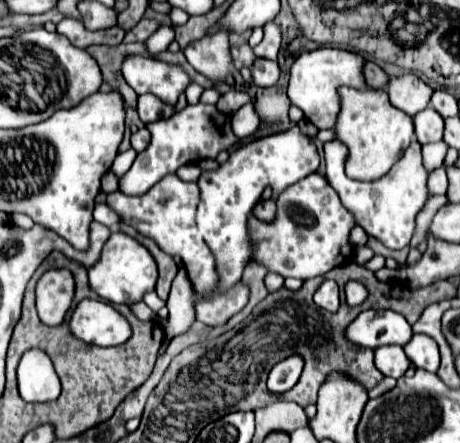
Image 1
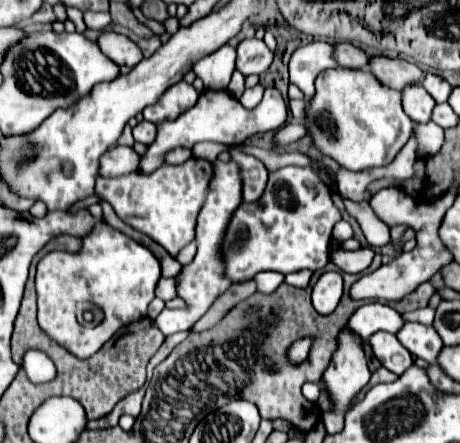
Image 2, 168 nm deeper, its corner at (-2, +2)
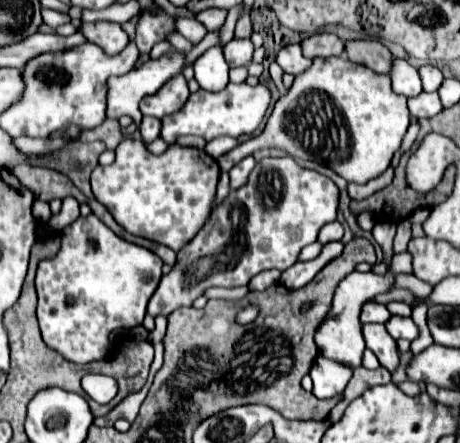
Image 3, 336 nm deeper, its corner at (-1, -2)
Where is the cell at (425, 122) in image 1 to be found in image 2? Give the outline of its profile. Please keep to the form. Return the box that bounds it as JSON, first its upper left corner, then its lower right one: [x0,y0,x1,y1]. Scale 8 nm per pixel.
[403,84,435,122]

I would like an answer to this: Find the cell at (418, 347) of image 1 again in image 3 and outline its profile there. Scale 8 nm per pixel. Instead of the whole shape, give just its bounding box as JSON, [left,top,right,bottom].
[386,316,418,340]

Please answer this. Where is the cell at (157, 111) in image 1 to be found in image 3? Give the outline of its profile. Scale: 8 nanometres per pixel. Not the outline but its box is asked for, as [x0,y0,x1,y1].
[142,76,190,120]

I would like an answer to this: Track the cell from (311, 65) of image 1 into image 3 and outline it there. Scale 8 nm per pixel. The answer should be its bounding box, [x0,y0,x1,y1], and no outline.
[276,44,310,76]

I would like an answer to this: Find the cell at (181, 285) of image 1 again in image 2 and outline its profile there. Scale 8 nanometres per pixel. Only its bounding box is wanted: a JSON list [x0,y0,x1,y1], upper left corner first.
[153,162,241,334]

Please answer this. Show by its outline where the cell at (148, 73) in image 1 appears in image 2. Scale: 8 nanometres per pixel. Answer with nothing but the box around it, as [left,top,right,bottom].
[97,32,143,66]

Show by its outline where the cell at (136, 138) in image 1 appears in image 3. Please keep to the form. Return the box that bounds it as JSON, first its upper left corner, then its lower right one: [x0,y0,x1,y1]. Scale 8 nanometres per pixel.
[140,118,160,142]

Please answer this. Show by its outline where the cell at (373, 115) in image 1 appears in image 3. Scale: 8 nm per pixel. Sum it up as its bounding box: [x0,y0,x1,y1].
[218,58,410,184]

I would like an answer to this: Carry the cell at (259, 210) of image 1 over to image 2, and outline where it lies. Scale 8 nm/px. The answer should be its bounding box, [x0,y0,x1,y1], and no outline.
[231,150,267,202]

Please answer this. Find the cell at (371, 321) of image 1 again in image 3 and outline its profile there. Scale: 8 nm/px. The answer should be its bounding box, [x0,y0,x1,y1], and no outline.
[360,302,392,324]

